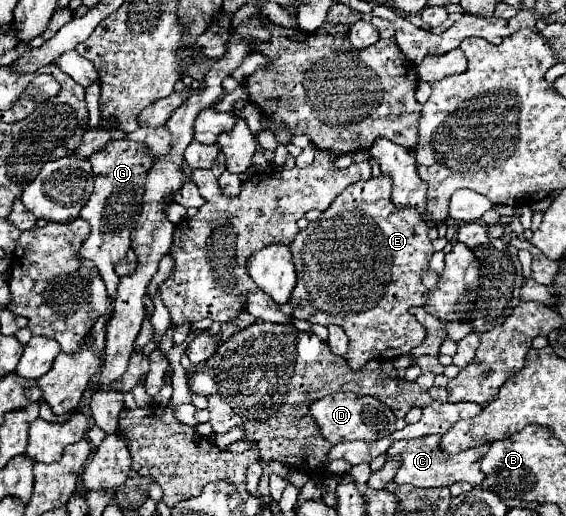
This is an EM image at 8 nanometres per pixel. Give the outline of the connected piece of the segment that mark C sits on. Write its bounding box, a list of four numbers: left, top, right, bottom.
[386,435,490,487]

